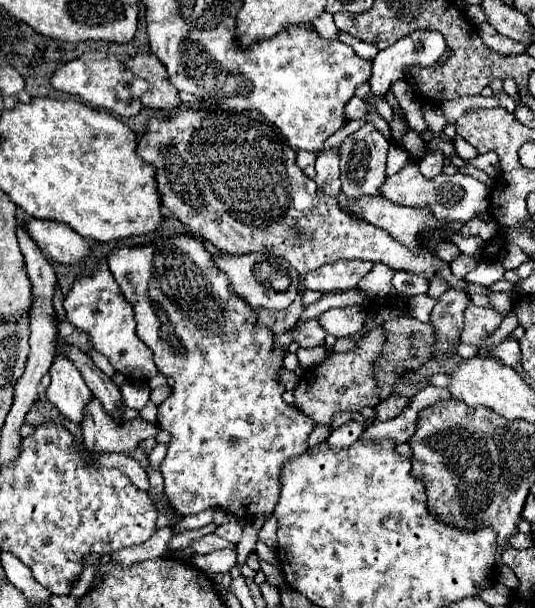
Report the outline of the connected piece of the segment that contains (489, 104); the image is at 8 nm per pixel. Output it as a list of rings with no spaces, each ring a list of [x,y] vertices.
[[[480,94],[475,96],[463,96],[457,99],[444,101],[439,109],[446,117],[447,121],[455,123],[468,108],[494,108],[499,107],[499,99],[495,95],[484,97]]]

